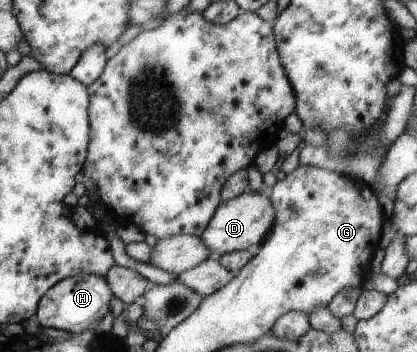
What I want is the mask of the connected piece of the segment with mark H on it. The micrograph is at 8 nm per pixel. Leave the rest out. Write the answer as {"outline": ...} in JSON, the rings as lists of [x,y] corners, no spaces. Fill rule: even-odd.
{"outline":[[[96,274],[71,275],[62,278],[45,291],[45,294],[38,300],[34,318],[39,327],[65,330],[71,335],[76,335],[93,328],[107,312],[110,312],[109,300],[112,296],[113,293],[104,277]]]}

